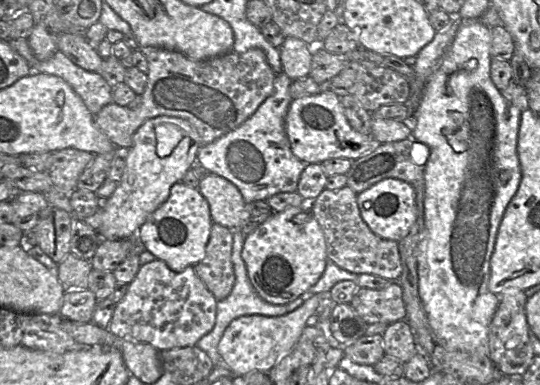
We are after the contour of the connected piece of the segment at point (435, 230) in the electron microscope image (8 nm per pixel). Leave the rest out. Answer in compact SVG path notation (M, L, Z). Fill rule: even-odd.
M462 19L454 40L426 81L411 135L429 148L424 166L425 230L417 251L422 307L439 344L484 357L489 357L490 324L500 302L489 290L490 259L501 220L521 181L517 142L522 111L502 96L491 79L491 45L489 27L478 19Z

